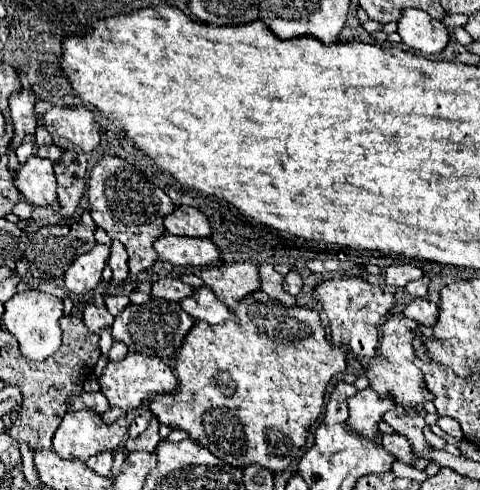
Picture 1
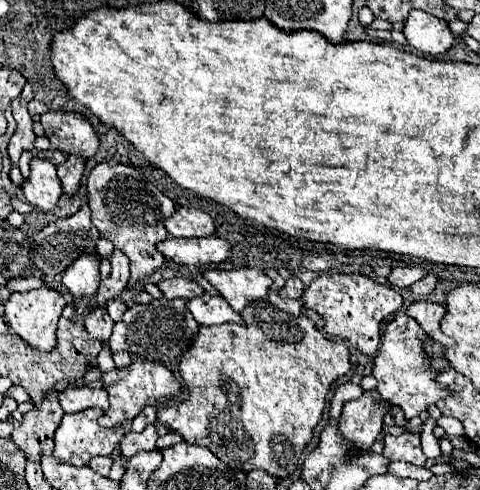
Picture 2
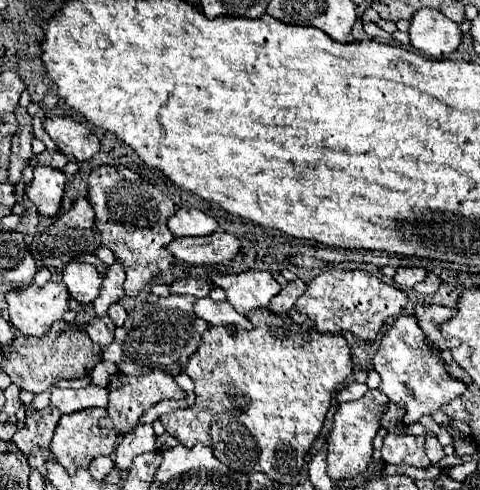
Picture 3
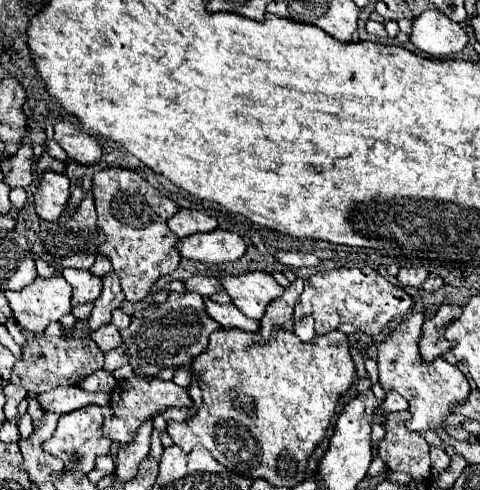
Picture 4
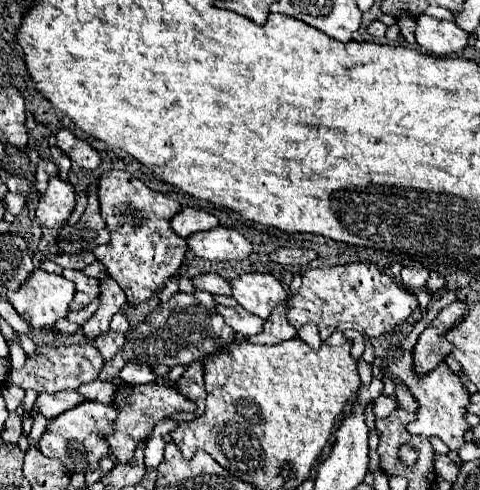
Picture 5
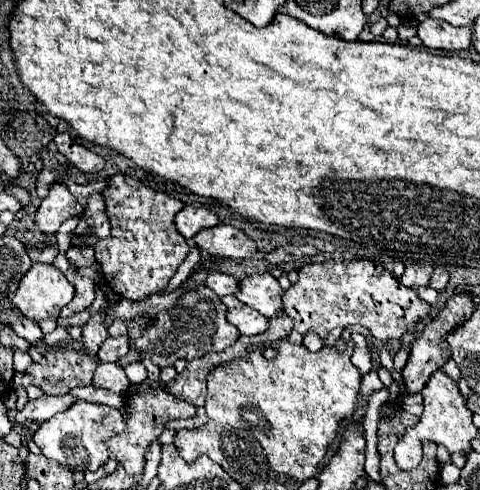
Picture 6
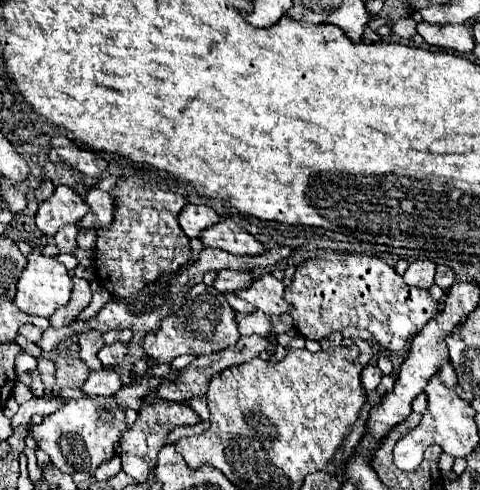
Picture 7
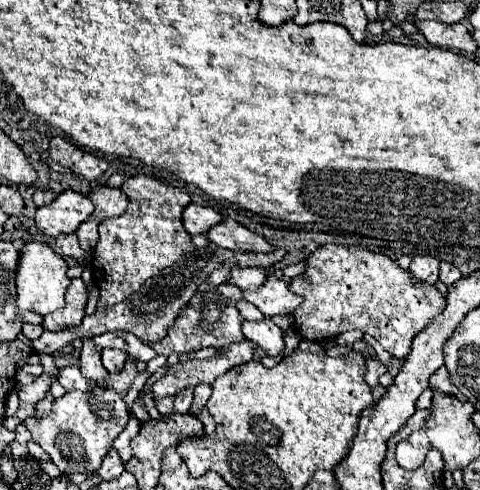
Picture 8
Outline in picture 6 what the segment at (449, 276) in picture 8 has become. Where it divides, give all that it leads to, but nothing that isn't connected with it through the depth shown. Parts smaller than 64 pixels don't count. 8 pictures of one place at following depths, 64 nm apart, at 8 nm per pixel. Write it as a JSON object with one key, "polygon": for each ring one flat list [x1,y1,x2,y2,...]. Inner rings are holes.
{"polygon":[[434,268,428,286,434,290,442,290,442,288,446,288,446,284,448,284,448,272,444,268]]}

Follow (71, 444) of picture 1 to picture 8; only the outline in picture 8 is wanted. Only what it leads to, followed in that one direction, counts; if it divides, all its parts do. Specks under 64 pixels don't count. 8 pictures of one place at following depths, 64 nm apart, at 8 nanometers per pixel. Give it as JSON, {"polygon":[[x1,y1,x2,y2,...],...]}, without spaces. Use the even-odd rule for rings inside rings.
{"polygon":[[92,390,92,392,68,392,56,400,56,408,44,418,28,418,24,424,44,452,52,458,62,474,74,472,96,472,102,460,112,450,112,442,126,428,128,408,124,396,114,390]]}

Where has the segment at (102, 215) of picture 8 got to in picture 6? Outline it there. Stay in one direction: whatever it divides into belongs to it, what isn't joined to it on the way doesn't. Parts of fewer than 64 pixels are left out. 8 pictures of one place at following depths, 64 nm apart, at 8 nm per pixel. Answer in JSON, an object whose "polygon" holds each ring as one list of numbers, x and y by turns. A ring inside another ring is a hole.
{"polygon":[[92,194,88,198,88,206,84,208,84,214,80,216,80,230,78,234,72,234,72,246,88,248,108,236,110,236,110,220,106,216,104,196],[94,234,98,238,94,238]]}

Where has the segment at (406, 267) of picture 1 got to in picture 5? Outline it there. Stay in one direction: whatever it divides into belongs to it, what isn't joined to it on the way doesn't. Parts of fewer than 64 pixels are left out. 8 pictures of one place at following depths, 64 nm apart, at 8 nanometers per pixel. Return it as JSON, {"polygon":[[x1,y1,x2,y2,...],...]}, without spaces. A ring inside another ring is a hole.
{"polygon":[[402,268,402,284,410,288,422,288,428,280,426,268]]}

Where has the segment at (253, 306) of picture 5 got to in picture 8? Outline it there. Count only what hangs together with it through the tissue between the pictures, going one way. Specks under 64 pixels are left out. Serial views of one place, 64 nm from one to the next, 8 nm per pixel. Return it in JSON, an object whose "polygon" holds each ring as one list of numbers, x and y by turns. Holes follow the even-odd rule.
{"polygon":[[274,274,266,276,264,284,258,290,244,290,242,296,244,300,252,302,264,316,292,314,292,310,302,304,302,298,298,294,292,294,288,284]]}

